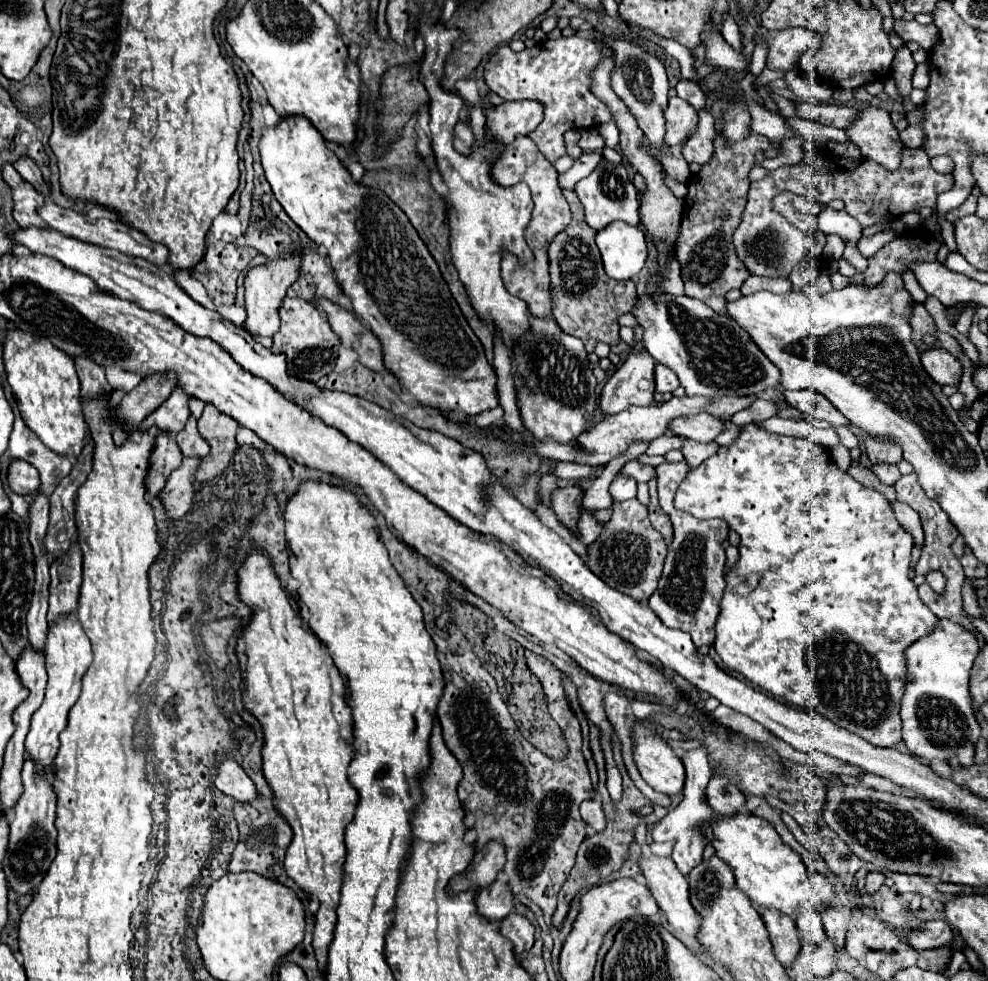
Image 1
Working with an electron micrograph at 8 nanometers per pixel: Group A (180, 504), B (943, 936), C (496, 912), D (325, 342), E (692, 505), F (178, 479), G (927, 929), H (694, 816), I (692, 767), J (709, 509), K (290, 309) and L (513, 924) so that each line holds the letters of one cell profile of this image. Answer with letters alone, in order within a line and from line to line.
A F
B G
C
D K
E J
H I
L

